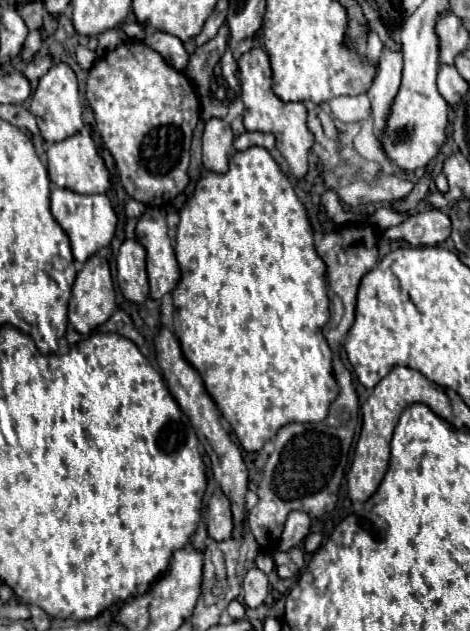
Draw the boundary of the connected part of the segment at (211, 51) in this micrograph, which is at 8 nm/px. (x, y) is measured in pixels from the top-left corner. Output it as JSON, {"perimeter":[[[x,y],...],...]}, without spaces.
{"perimeter":[[[224,22],[222,28],[218,30],[218,34],[212,40],[208,40],[202,48],[196,48],[196,52],[190,56],[186,76],[202,96],[206,96],[210,92],[210,76],[212,76],[214,66],[220,62],[222,54],[226,52],[228,38],[230,38],[228,24]]]}

